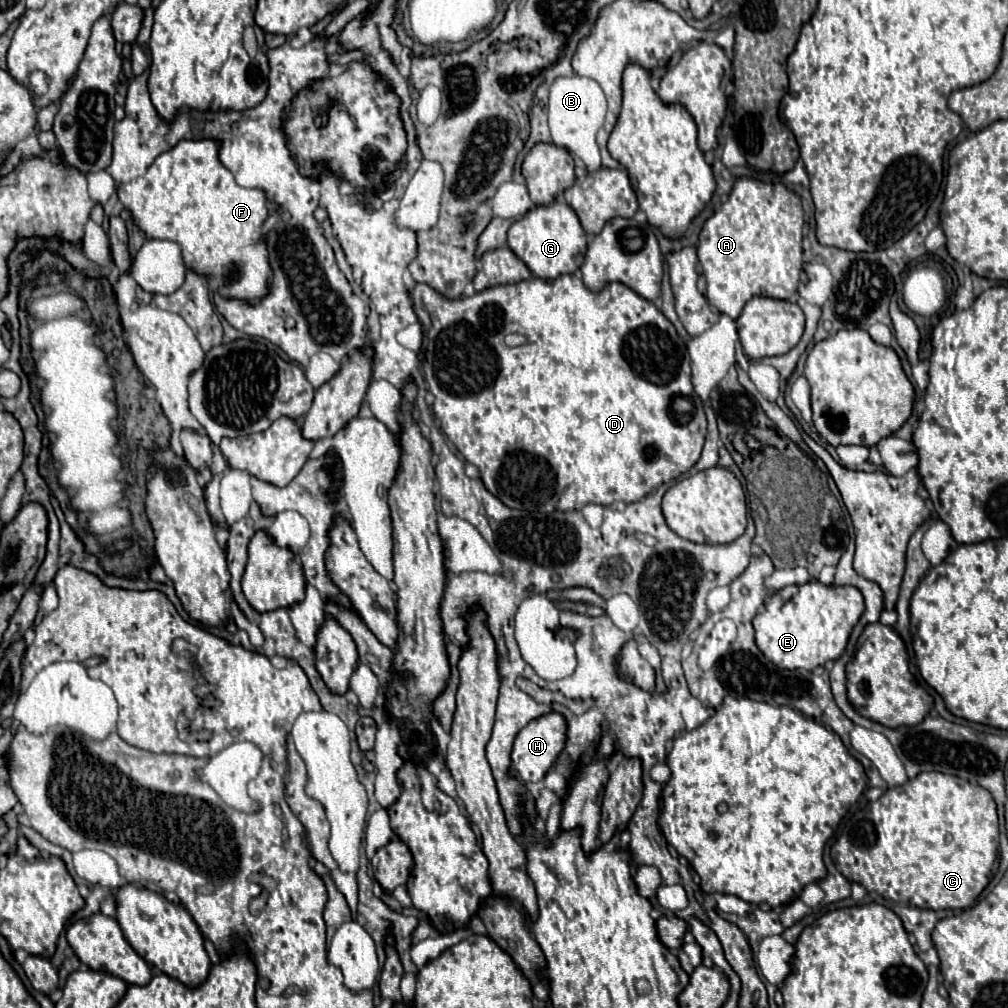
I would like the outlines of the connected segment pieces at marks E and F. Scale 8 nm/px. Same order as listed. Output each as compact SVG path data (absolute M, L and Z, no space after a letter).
M808 582L802 586L786 586L778 590L766 608L756 614L754 630L756 630L756 644L762 654L774 662L782 670L814 670L816 666L824 666L830 660L838 660L848 644L850 632L856 626L864 612L864 598L858 588L854 586L824 586L820 582Z
M202 138L202 140L180 140L174 148L170 148L168 152L162 152L154 164L148 168L148 172L142 176L142 178L136 178L132 180L130 184L126 186L120 186L118 188L118 198L122 202L122 206L130 212L132 216L132 222L144 232L146 240L154 240L154 238L160 238L160 240L172 240L172 242L178 242L180 248L182 248L182 256L184 256L184 264L200 274L200 276L206 276L206 278L226 278L224 284L218 284L218 294L222 298L228 298L228 300L242 300L242 302L248 302L248 304L258 304L270 290L270 282L272 282L272 268L270 268L270 260L268 260L268 244L266 244L266 238L262 234L262 224L264 220L268 218L268 200L266 200L266 194L262 190L256 190L256 188L242 188L234 182L234 176L222 166L220 158L218 158L218 150L220 150L220 140L216 138Z

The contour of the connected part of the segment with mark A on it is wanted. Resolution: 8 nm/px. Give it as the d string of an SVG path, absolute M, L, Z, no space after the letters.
M752 178L736 180L730 198L718 212L714 212L702 232L698 242L698 258L708 282L706 298L722 314L736 320L742 314L744 304L754 296L766 296L776 300L790 300L796 294L800 274L802 274L802 226L804 208L800 198L782 184L764 184Z

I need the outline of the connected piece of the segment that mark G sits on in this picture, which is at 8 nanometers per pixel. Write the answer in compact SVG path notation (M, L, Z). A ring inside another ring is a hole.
M554 202L552 206L534 206L522 220L514 222L508 230L508 246L538 278L558 278L562 274L574 274L586 254L586 232L570 206Z

